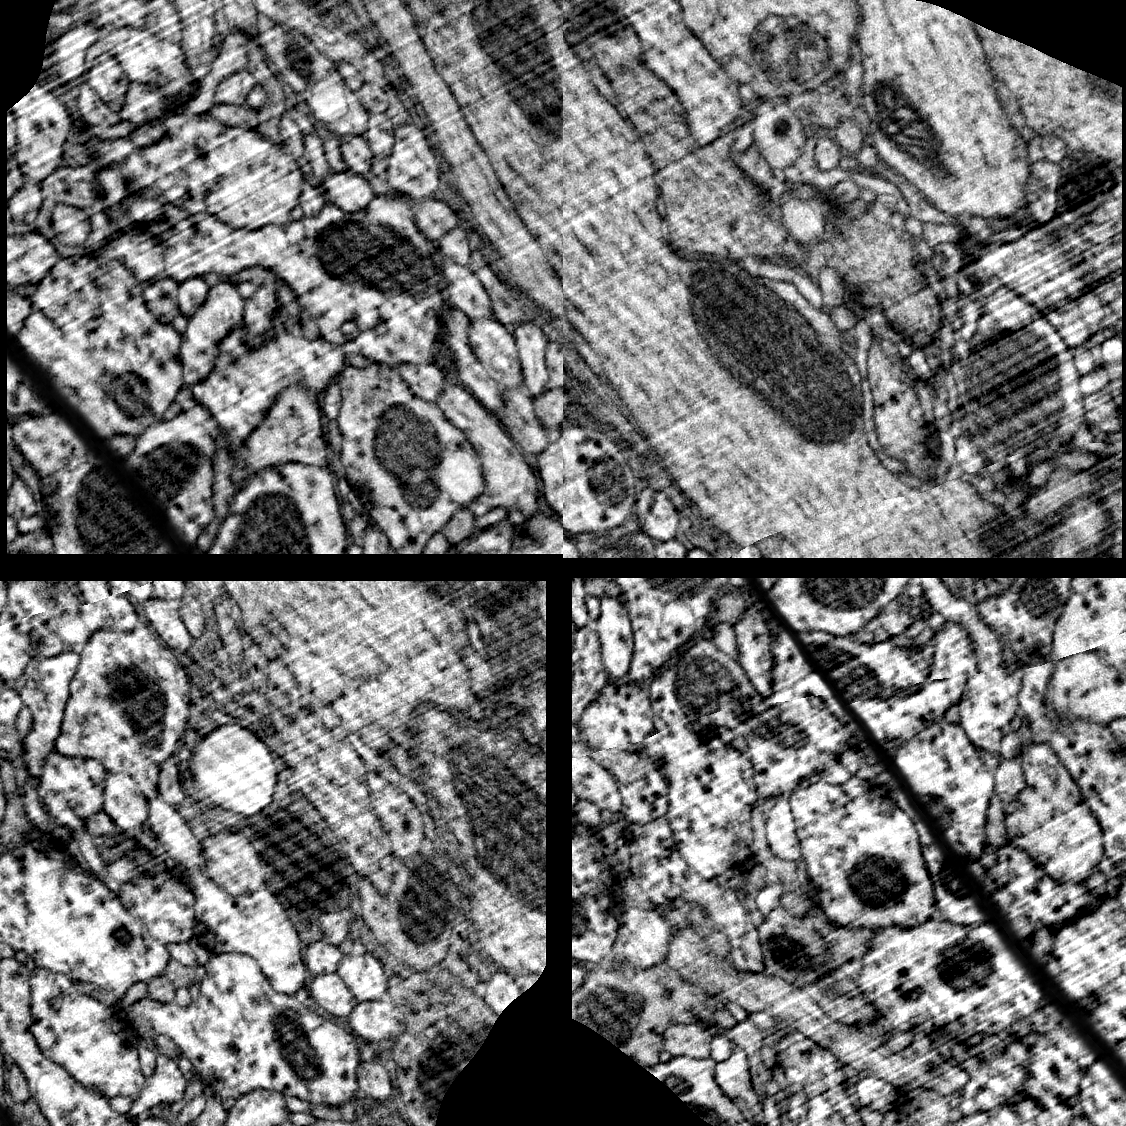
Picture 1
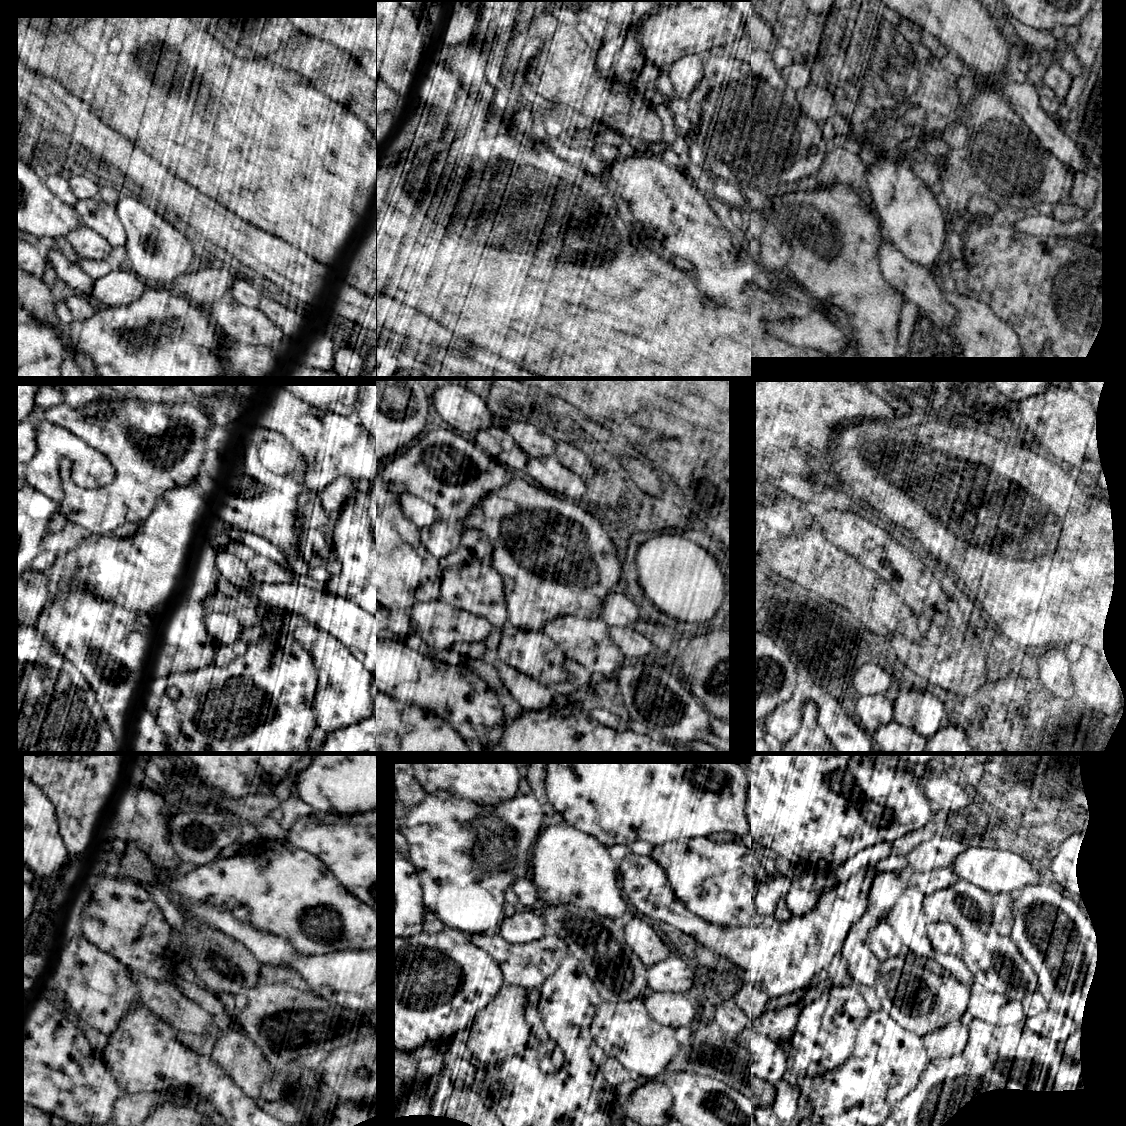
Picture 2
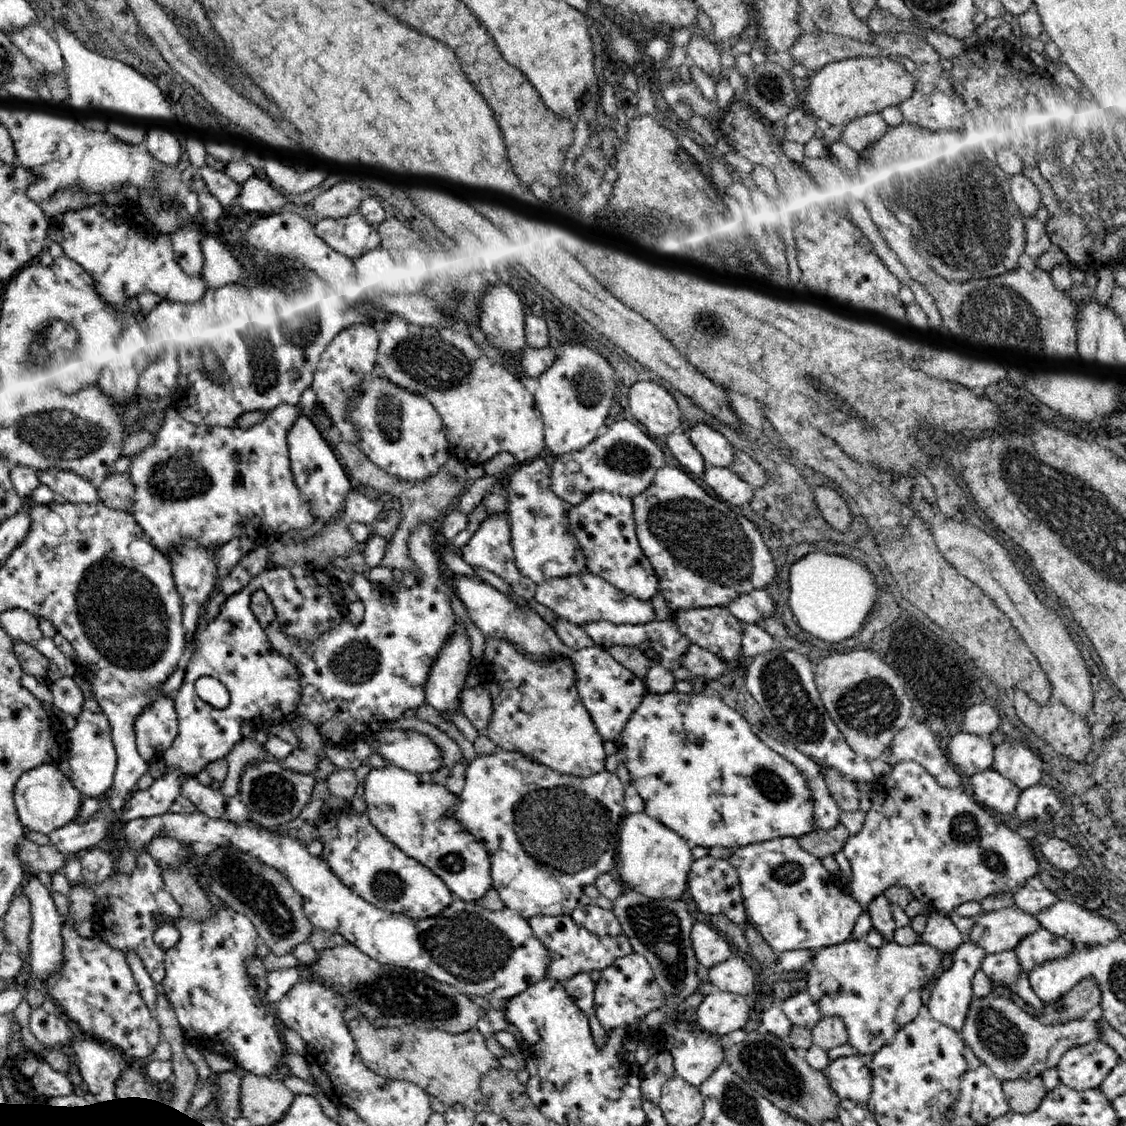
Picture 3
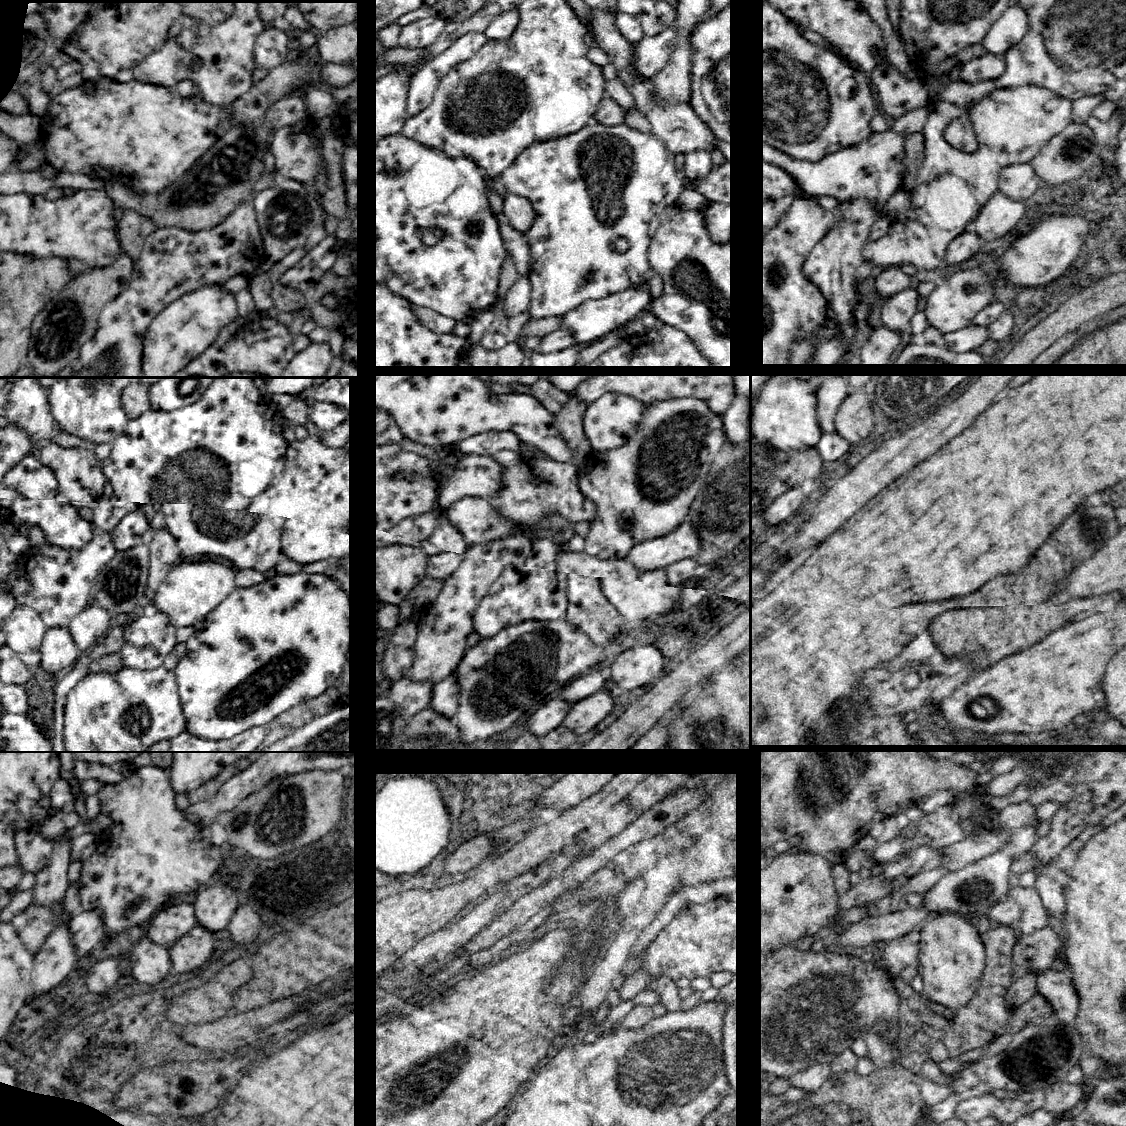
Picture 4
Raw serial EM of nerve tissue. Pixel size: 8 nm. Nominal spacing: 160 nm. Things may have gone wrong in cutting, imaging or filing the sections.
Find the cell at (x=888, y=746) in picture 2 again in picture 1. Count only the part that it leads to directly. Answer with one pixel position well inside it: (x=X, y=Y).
(x=328, y=990)

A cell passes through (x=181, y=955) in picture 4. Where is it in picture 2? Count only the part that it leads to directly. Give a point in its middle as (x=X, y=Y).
(x=922, y=711)

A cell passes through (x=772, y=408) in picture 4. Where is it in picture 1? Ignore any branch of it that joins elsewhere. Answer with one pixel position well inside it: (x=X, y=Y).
(x=495, y=347)

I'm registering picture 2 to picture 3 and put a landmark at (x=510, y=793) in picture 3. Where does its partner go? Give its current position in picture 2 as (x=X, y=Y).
(x=428, y=822)

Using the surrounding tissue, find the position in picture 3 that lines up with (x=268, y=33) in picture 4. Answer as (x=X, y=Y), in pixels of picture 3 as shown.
(x=90, y=856)

